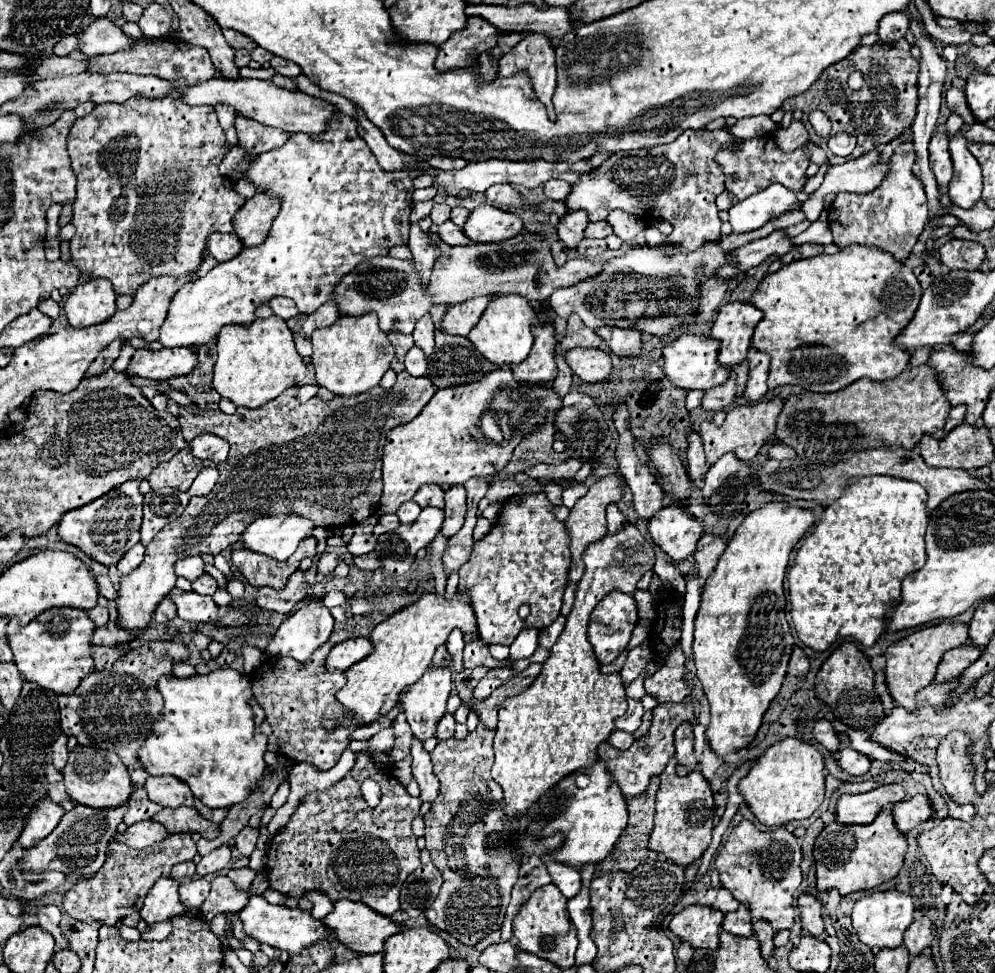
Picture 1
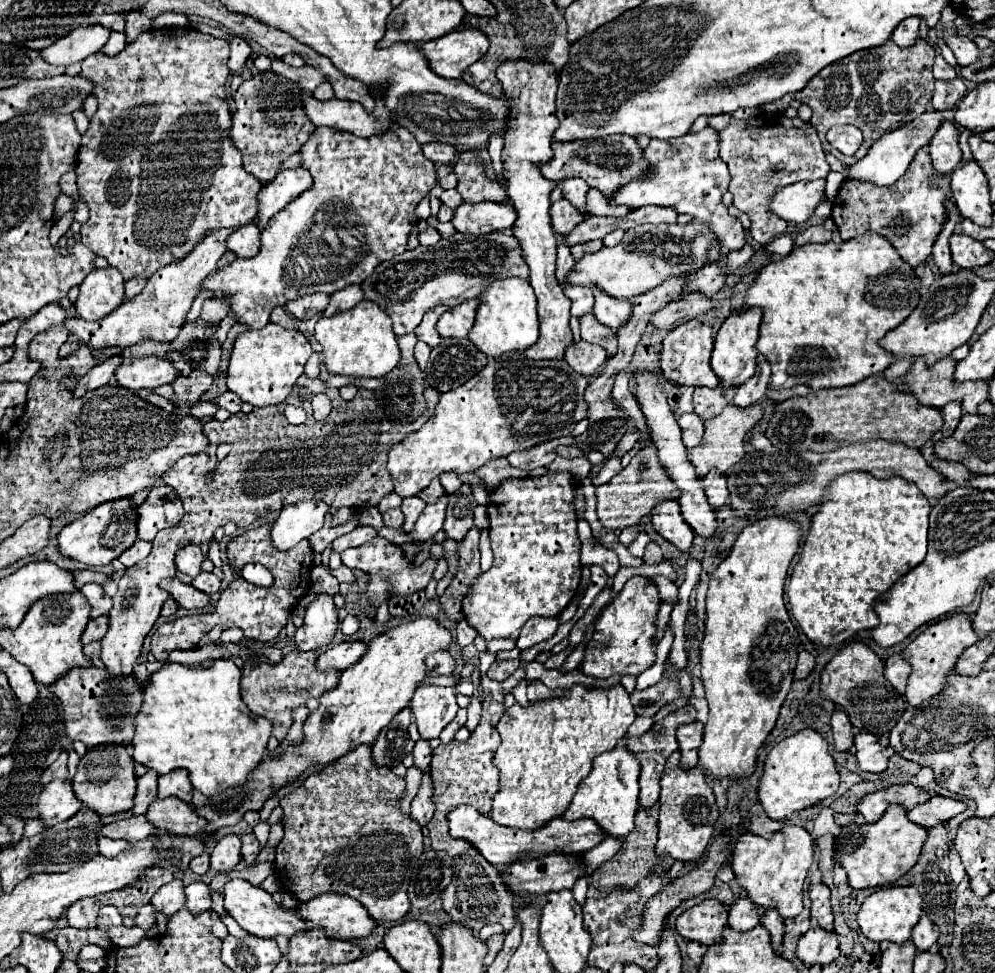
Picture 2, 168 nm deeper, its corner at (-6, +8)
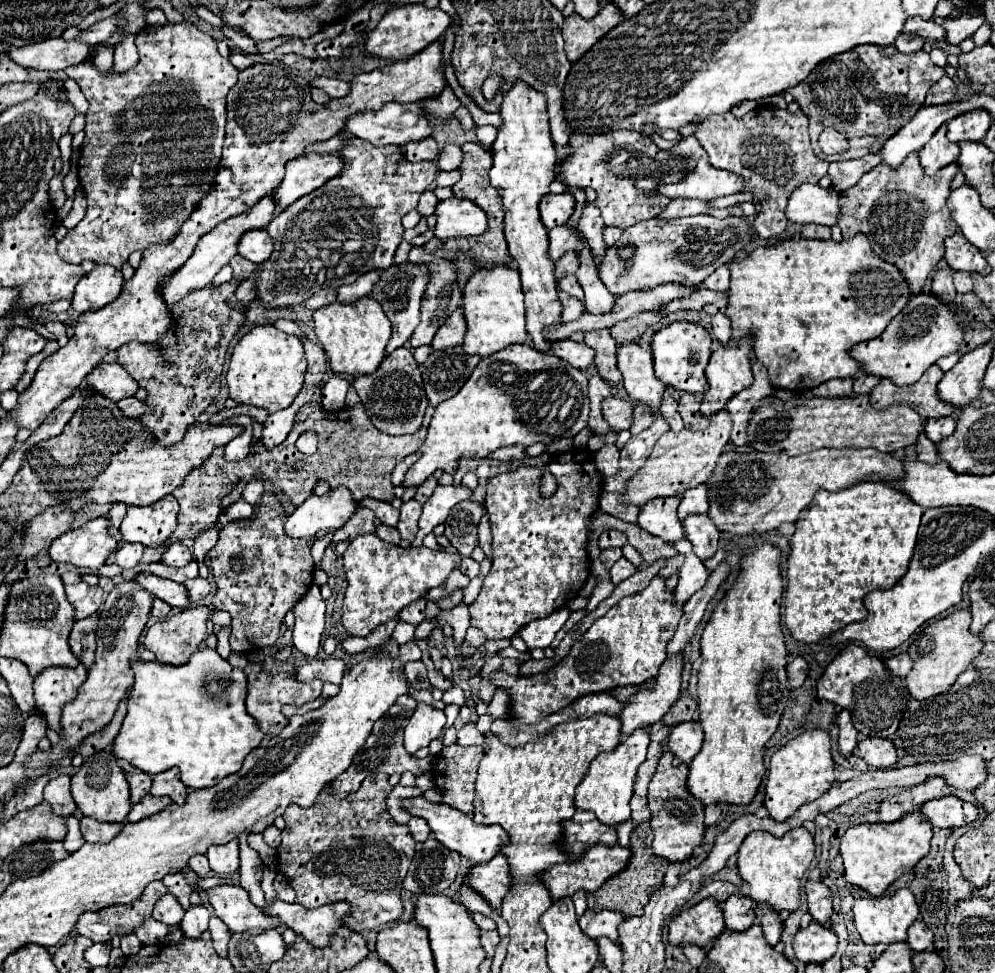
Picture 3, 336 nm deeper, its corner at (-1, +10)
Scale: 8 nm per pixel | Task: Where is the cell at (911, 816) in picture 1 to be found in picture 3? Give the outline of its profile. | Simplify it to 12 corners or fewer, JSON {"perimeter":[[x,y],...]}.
{"perimeter":[[959,797],[921,805],[933,827],[959,827],[977,819],[977,807]]}

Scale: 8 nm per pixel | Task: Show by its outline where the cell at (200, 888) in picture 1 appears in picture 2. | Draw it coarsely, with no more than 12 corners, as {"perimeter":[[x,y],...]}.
{"perimeter":[[206,883],[186,887],[186,909],[194,915],[212,911]]}

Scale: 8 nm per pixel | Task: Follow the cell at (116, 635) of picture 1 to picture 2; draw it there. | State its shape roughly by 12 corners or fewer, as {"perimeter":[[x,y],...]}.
{"perimeter":[[108,615],[90,619],[82,633],[82,645],[106,635]]}

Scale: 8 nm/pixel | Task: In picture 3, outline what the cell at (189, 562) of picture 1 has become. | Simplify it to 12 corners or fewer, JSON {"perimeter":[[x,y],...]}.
{"perimeter":[[183,543],[167,547],[161,561],[171,567],[185,567],[193,561]]}

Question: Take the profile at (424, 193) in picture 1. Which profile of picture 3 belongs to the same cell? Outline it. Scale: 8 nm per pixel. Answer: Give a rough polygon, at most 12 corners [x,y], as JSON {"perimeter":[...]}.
{"perimeter":[[439,171],[437,185],[451,187],[459,181],[461,173],[455,171]]}

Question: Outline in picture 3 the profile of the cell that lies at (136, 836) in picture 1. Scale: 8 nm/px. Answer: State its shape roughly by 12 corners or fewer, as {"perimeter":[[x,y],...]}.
{"perimeter":[[81,819],[87,843],[107,843],[121,833],[125,823]]}

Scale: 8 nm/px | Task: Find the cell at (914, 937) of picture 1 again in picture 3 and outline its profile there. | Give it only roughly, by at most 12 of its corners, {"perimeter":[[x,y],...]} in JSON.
{"perimeter":[[923,921],[909,927],[907,943],[913,951],[933,947],[933,933]]}

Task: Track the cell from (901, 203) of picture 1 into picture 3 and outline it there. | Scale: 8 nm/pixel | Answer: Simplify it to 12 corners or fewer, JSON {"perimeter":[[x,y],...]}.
{"perimeter":[[917,153],[839,193],[843,239],[919,293],[957,231],[957,165],[929,177]]}

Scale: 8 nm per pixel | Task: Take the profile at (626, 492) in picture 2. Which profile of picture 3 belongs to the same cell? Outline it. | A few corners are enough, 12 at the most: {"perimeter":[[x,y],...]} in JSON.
{"perimeter":[[723,409],[703,431],[667,431],[627,481],[623,503],[705,483],[729,443]]}

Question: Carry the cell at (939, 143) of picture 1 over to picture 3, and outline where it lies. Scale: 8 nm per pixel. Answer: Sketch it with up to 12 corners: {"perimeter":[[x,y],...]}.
{"perimeter":[[941,125],[919,151],[921,167],[935,175],[957,161],[959,145]]}

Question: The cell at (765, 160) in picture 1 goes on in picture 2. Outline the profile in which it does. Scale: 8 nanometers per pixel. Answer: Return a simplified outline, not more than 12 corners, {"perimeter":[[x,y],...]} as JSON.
{"perimeter":[[800,117],[732,119],[718,133],[734,205],[762,245],[782,235],[770,211],[786,185],[830,165]]}

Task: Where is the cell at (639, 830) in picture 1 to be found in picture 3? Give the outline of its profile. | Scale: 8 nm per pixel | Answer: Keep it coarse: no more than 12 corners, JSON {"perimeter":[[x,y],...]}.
{"perimeter":[[651,827],[633,829],[623,871],[587,893],[589,909],[641,915],[669,861],[651,851]]}

